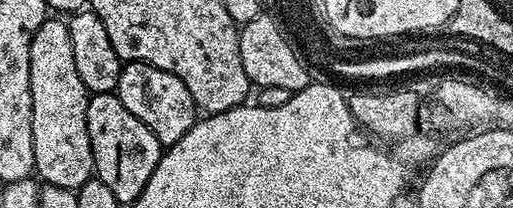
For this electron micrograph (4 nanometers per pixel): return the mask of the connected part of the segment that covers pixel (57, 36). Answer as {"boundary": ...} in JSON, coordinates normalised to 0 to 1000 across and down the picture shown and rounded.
{"boundary":[[[90,87],[82,125],[74,125],[66,202],[58,202],[66,827],[84,880],[150,909],[181,861],[187,784],[175,702],[175,625],[168,625],[173,457],[172,418],[152,375],[131,111],[117,87]]]}

